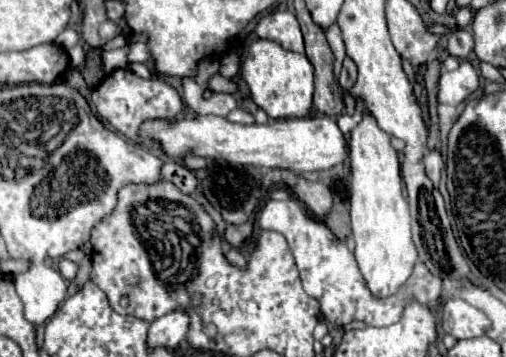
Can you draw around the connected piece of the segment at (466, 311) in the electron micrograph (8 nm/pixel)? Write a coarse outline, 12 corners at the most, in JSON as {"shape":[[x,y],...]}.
{"shape":[[462,298],[442,306],[442,328],[456,340],[486,334],[490,320]]}

